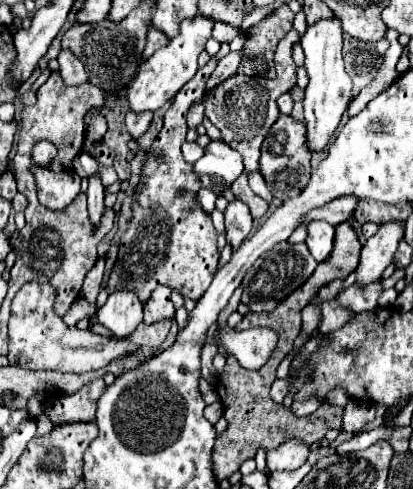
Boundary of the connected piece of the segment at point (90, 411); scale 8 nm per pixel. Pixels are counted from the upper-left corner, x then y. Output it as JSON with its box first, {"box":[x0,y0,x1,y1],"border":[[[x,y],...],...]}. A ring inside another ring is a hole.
{"box":[44,378,106,424],"border":[[[102,378],[88,382],[84,390],[72,394],[72,398],[48,400],[44,412],[54,424],[74,424],[74,422],[96,422],[96,402],[100,400],[106,384]]]}

